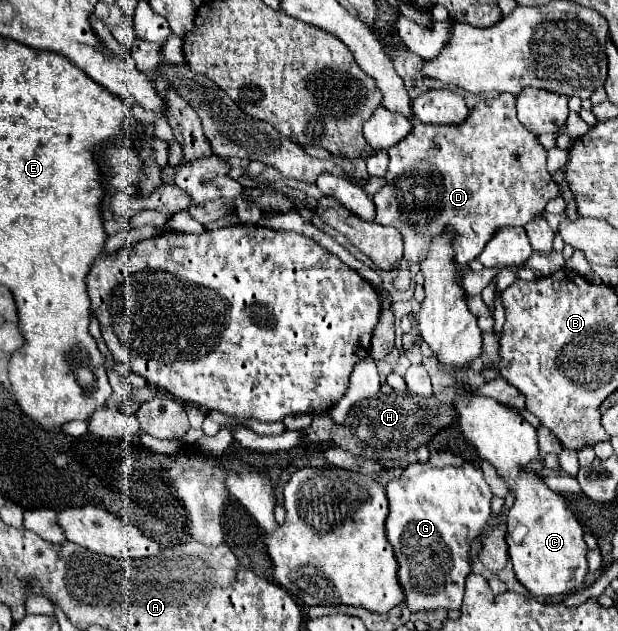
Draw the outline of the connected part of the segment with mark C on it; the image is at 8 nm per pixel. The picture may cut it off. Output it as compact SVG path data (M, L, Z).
M465 383L457 387L455 409L463 437L475 447L479 459L487 461L497 471L515 497L515 503L507 513L507 545L515 577L535 597L579 591L589 573L589 549L583 541L583 527L573 515L569 503L559 493L551 491L541 475L525 469L527 463L541 457L537 429L527 423L515 407L483 397Z

